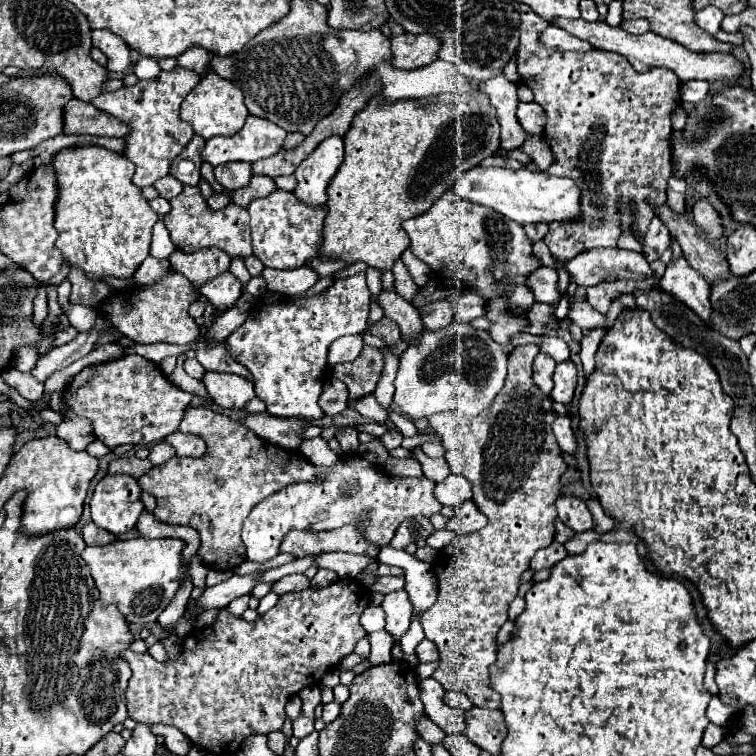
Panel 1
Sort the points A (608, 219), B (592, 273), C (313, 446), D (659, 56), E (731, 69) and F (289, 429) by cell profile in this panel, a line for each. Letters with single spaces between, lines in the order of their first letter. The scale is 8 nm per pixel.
A
B
C
D E
F

